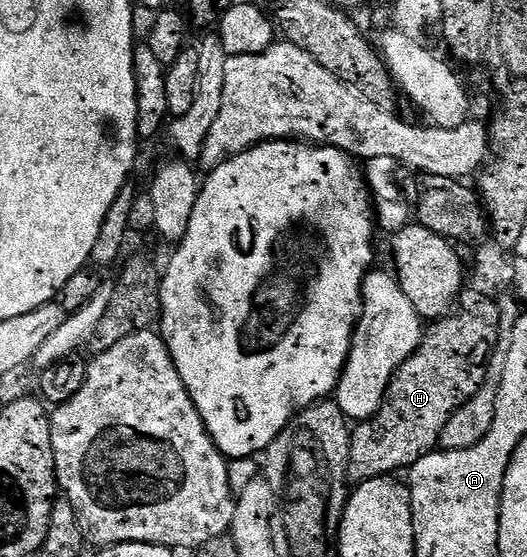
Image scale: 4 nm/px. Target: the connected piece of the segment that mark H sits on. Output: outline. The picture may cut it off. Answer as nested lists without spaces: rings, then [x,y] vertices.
[[[467,287],[460,293],[452,312],[426,326],[417,351],[413,351],[413,355],[409,355],[409,359],[393,375],[381,407],[368,421],[360,421],[351,429],[347,476],[352,482],[395,475],[398,469],[410,470],[417,459],[436,452],[441,431],[445,431],[445,423],[449,423],[456,411],[473,395],[477,395],[485,383],[491,357],[499,348],[500,323],[498,300]]]

